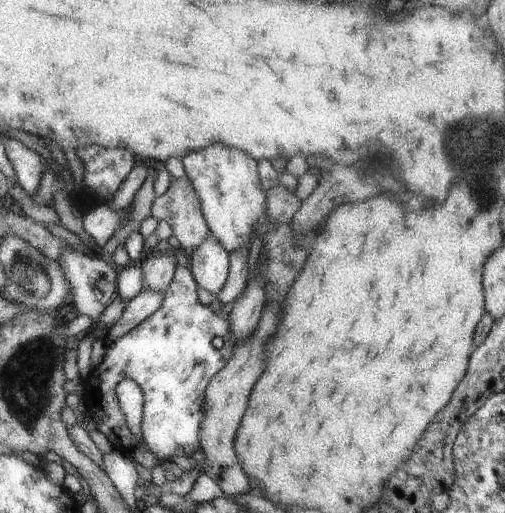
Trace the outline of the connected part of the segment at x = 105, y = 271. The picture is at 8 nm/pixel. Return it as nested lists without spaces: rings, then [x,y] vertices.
[[[66,244],[64,254],[58,260],[72,284],[72,294],[74,294],[74,306],[80,314],[88,314],[90,320],[100,322],[106,308],[114,302],[114,298],[118,296],[118,274],[116,270],[106,264],[104,260],[100,260],[96,254],[80,254],[76,250],[72,250]]]

